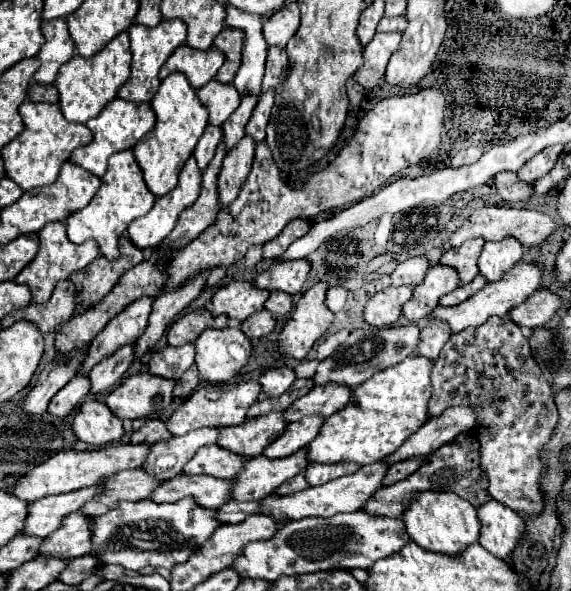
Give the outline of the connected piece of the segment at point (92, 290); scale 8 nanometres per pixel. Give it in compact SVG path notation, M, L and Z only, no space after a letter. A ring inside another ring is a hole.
M125 236L119 240L119 252L121 256L113 262L105 260L103 256L97 256L85 270L69 276L69 280L75 284L75 292L81 304L97 304L117 284L123 272L127 272L143 260L143 252L137 246L133 246L131 240L127 240Z

